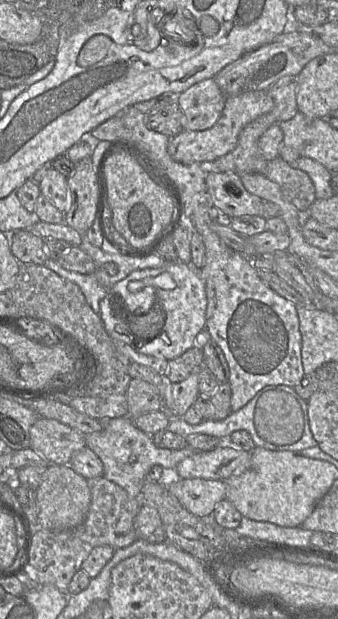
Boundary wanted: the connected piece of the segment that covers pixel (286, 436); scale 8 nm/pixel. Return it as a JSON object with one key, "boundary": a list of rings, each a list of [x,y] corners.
{"boundary":[[[270,385],[259,391],[255,397],[238,411],[221,421],[205,419],[201,423],[188,424],[184,418],[171,418],[169,431],[184,438],[191,434],[204,434],[230,444],[230,435],[239,430],[247,431],[256,447],[272,451],[292,451],[299,453],[317,445],[308,415],[308,401],[302,399],[294,388],[285,385]]]}

